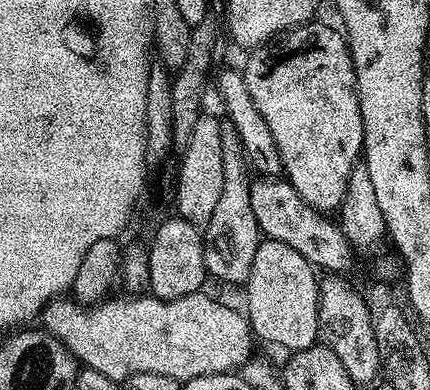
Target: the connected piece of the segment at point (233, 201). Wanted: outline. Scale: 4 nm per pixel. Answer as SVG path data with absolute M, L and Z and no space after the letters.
M227 127L222 132L221 199L217 199L217 207L213 207L213 215L209 215L202 230L205 267L212 278L216 277L219 281L228 281L231 285L242 286L253 267L253 255L257 255L261 234L257 215L253 215L251 202L253 177L249 172L247 156L243 154L243 144L234 129Z

